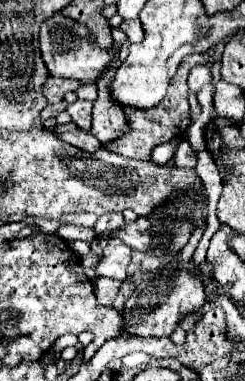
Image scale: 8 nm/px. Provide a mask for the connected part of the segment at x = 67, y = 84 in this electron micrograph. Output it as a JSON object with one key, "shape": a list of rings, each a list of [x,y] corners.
{"shape":[[[49,77],[43,85],[43,93],[45,93],[45,99],[47,103],[59,103],[63,99],[63,95],[67,91],[75,91],[77,87],[81,87],[83,83],[81,81],[75,81],[75,79],[57,79],[57,77]]]}

